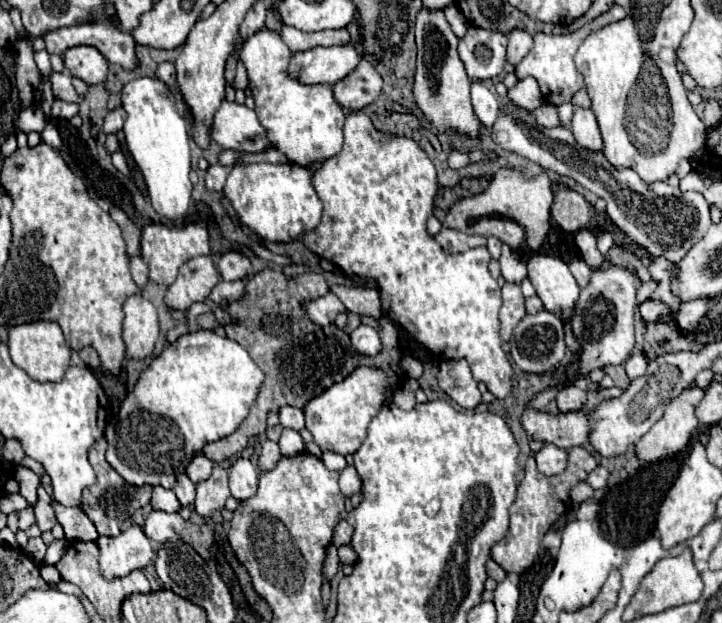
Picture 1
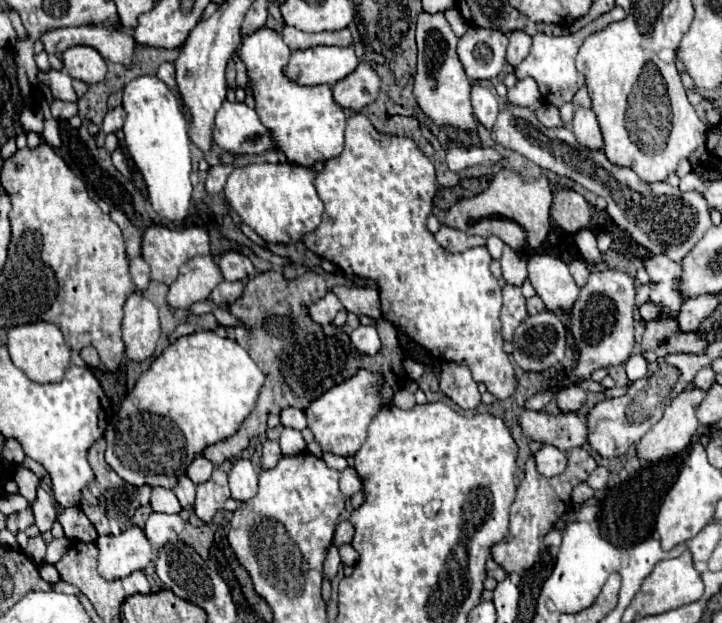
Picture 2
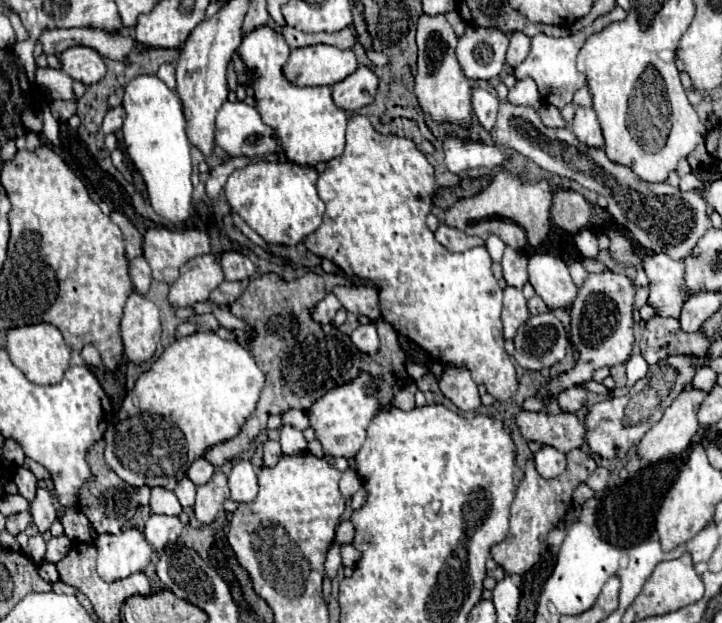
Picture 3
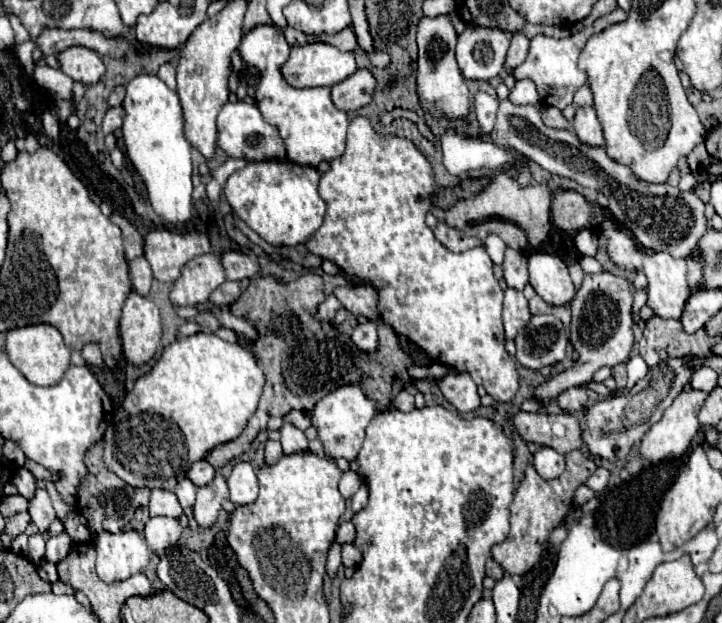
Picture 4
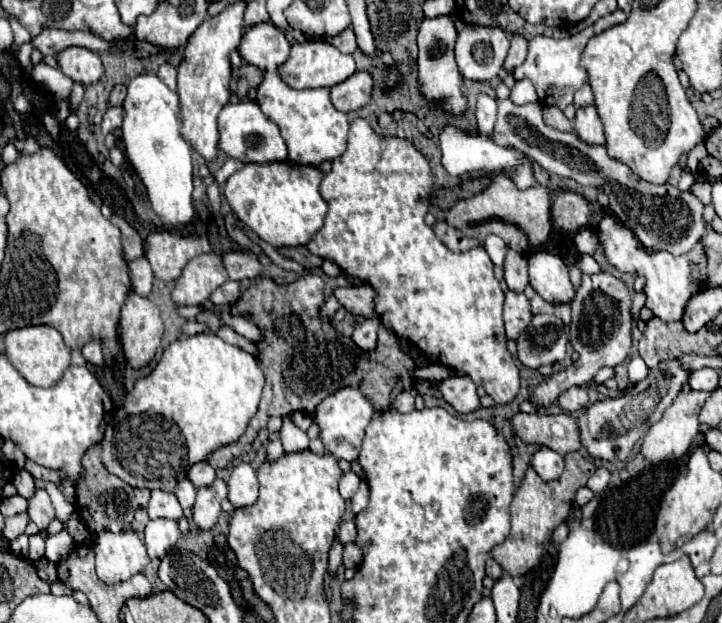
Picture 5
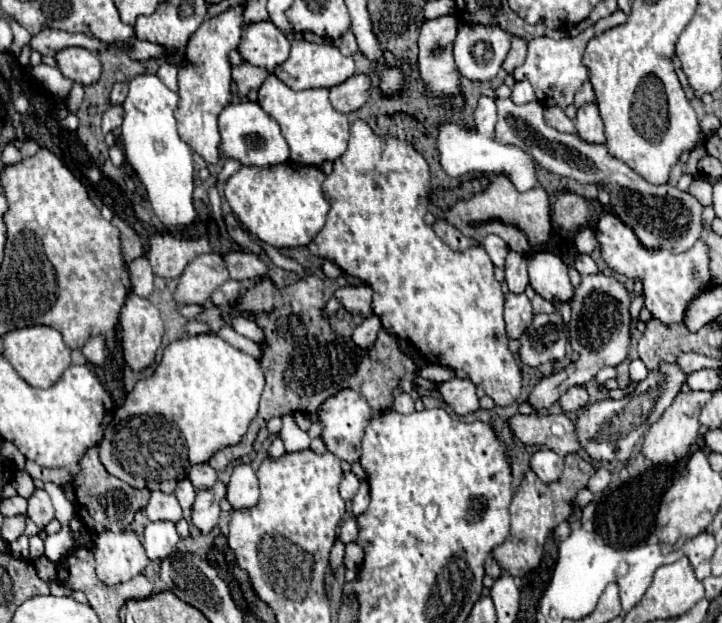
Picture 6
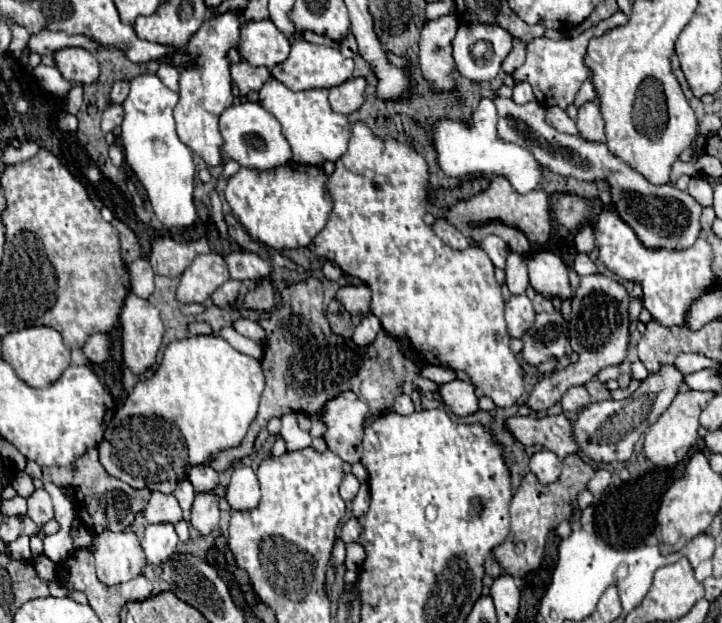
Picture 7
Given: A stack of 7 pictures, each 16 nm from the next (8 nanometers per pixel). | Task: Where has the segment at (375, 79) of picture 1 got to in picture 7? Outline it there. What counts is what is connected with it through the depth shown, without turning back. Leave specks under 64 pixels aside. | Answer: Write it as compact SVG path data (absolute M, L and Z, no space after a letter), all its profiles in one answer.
M356 76L346 80L340 86L330 88L330 104L340 114L350 114L358 110L366 102L366 86L368 80L364 76Z

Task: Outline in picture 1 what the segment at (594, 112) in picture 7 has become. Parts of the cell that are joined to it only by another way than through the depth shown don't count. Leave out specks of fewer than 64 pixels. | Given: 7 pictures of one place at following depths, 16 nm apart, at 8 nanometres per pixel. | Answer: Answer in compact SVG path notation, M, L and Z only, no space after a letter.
M576 108L574 110L574 118L572 118L572 126L570 126L576 142L590 150L590 152L600 152L602 150L602 136L596 124L596 116L592 110L584 110L584 108Z

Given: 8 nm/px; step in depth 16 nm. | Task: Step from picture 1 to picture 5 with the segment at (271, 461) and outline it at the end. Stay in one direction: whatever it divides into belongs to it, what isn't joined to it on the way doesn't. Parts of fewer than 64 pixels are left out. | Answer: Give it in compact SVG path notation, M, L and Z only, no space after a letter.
M280 440L268 442L268 446L266 446L266 460L268 460L268 462L278 460L282 454L284 454L284 448L282 448L282 442L280 442Z

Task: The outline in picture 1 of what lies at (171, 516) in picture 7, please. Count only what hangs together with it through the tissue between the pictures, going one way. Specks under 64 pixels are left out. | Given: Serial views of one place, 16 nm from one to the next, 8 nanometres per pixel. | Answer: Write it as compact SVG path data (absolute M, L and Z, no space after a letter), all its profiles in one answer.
M154 486L152 508L160 508L164 512L178 512L180 502L178 502L178 498L176 498L176 494L172 490L166 490L162 486Z

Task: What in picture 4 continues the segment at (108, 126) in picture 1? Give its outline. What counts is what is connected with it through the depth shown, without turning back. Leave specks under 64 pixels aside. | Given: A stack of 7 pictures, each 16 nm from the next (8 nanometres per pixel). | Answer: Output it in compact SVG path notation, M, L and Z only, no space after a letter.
M110 108L104 116L104 122L102 122L104 134L110 134L110 132L118 130L122 126L122 120L124 120L124 108Z

